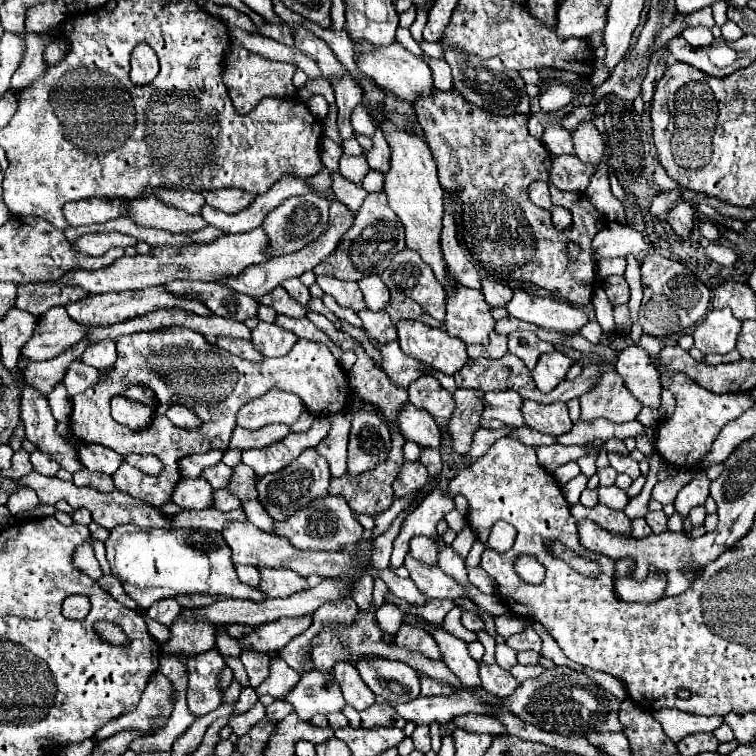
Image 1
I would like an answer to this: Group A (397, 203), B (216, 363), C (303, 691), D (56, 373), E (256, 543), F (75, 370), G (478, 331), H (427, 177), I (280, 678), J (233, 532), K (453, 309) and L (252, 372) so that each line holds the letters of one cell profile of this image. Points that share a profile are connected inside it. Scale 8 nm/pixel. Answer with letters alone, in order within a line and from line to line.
A H
B L
C
D
E J
F
G K
I

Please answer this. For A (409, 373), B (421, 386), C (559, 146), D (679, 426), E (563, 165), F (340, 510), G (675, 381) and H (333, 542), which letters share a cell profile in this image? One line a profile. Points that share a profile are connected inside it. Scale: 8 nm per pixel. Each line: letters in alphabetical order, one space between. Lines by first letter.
A
B
C
D G
E
F H

